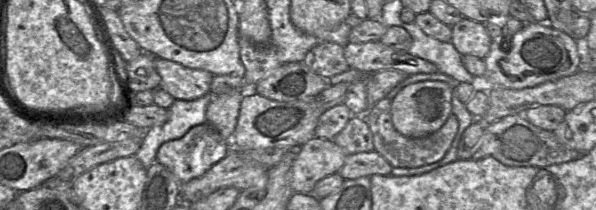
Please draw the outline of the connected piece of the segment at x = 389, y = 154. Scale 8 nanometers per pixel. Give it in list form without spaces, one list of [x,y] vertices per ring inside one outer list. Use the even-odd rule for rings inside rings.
[[[386,97],[369,108],[367,113],[360,115],[366,119],[372,132],[374,150],[383,156],[393,167],[415,168],[441,160],[450,149],[456,136],[459,127],[457,117],[452,113],[439,130],[428,136],[409,138],[403,136],[395,129],[391,117],[391,103],[392,100]]]

